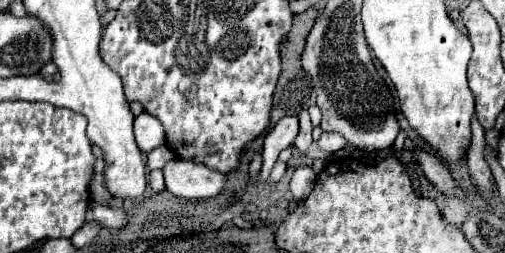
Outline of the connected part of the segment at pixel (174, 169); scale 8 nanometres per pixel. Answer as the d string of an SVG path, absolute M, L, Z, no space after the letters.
M173 159L163 167L165 189L177 197L199 199L213 197L223 189L225 175L209 169L205 163Z

